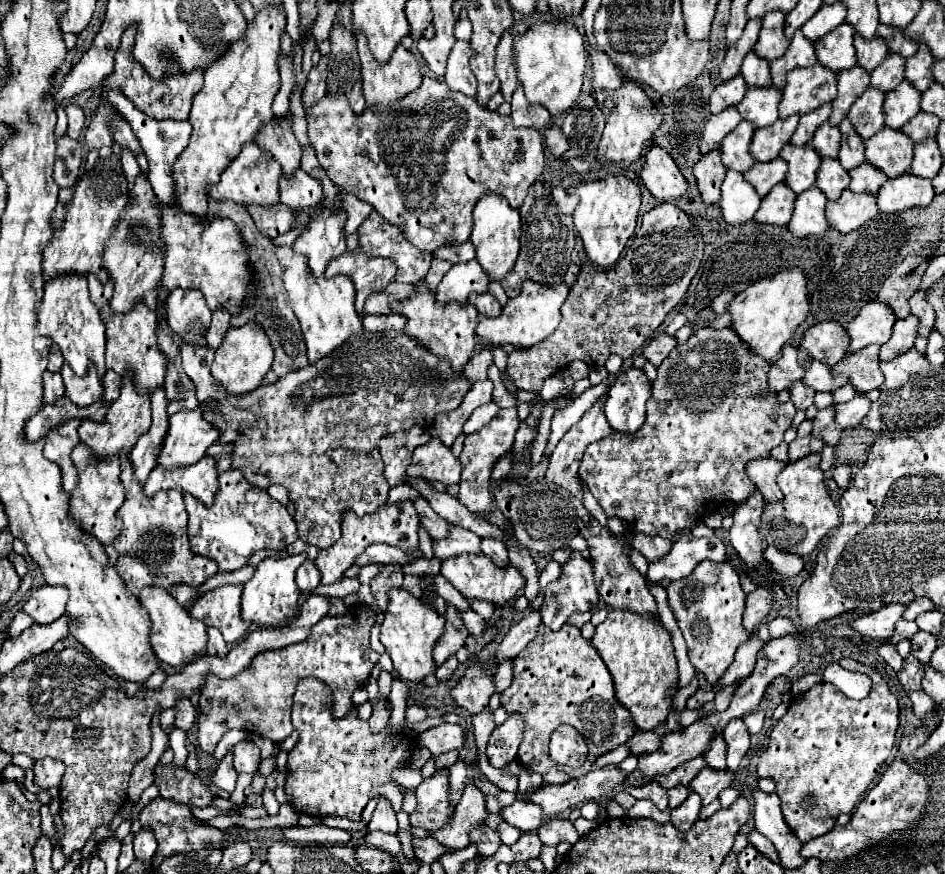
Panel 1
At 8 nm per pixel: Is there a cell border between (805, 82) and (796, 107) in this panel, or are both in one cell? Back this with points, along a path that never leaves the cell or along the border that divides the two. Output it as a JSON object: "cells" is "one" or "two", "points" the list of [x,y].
{"cells":"one","points":[[799,103]]}

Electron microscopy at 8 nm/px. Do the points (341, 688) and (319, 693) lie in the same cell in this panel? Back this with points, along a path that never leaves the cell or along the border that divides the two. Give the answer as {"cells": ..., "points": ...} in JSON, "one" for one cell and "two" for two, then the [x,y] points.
{"cells":"two","points":[[293,702],[296,686],[302,678],[313,678],[316,680],[321,680],[332,691],[331,715],[333,716],[333,718],[335,718]]}

